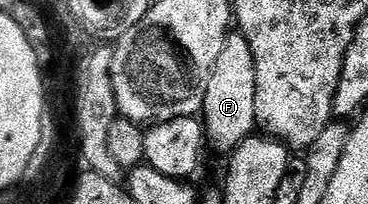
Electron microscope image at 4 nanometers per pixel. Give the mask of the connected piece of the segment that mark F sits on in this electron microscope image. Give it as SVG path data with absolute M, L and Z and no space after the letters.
M238 31L229 32L218 59L214 59L214 67L206 83L202 124L207 144L211 148L213 145L223 155L231 154L244 140L253 136L257 128L254 55L250 51L250 43L246 43Z

